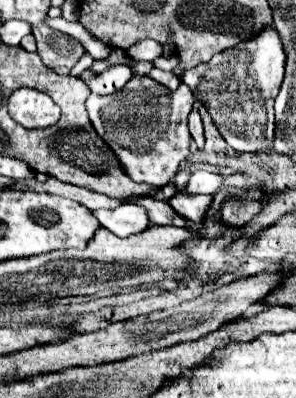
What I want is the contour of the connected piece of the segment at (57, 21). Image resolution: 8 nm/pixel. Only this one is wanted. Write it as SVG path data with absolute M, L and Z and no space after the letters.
M47 17L45 22L51 28L75 37L95 60L105 60L111 51L108 45L105 45L87 32L80 22L71 23L65 21L63 18L50 17Z

